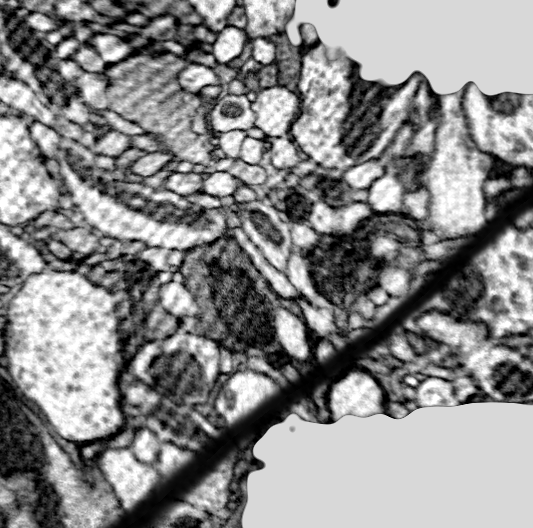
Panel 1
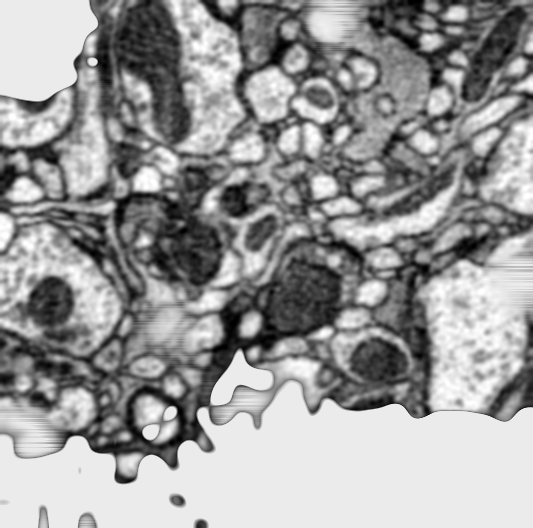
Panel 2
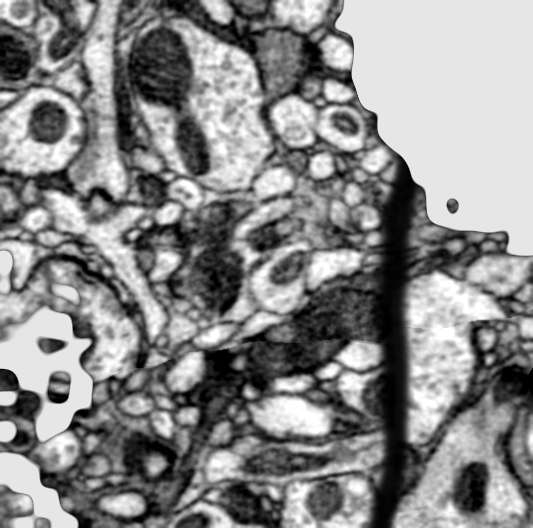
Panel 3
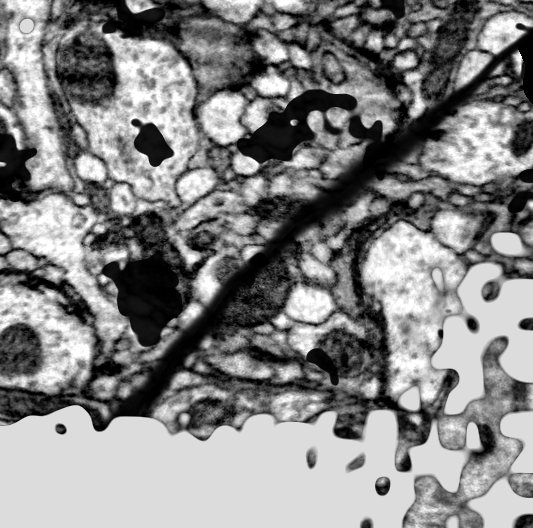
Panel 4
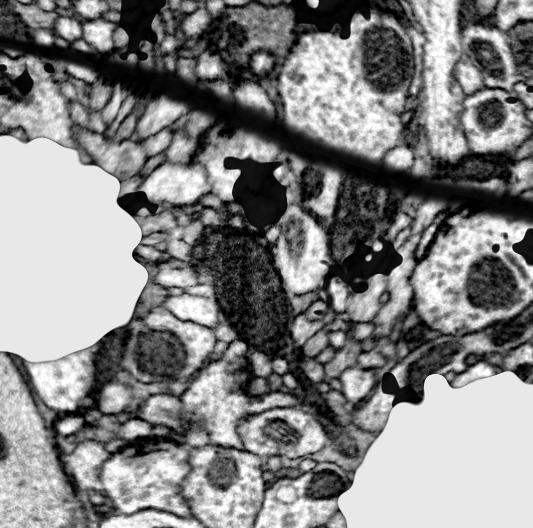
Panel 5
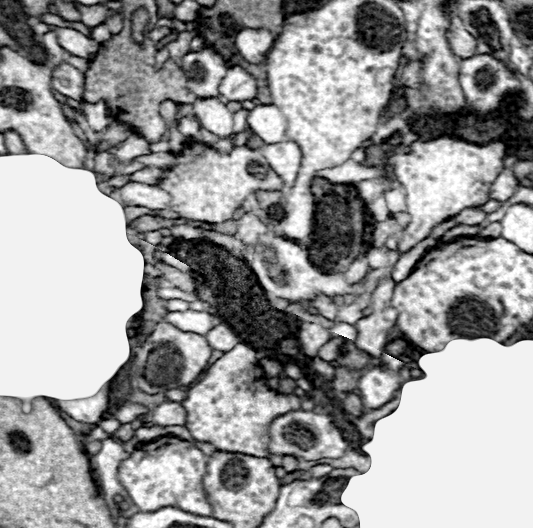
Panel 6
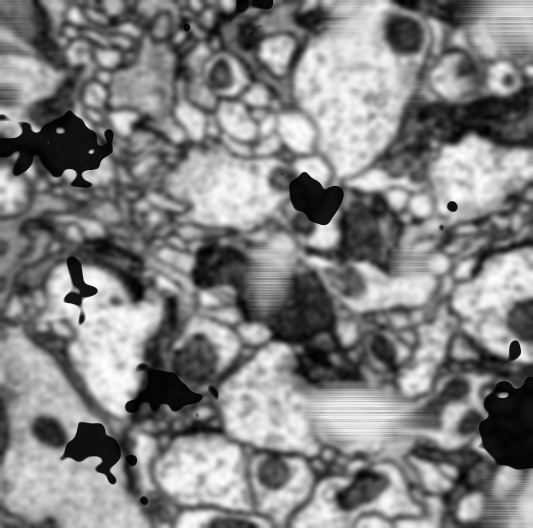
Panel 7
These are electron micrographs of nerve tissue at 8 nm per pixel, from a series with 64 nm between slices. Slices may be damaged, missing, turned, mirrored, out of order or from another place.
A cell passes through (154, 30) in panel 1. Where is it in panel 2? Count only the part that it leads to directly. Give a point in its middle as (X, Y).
(424, 22)

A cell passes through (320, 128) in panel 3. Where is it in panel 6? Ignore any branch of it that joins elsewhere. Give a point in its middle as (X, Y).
(205, 71)

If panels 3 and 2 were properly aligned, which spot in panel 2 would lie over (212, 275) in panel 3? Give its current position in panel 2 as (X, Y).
(191, 245)

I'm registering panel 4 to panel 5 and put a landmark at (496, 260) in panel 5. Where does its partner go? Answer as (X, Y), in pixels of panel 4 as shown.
(9, 336)

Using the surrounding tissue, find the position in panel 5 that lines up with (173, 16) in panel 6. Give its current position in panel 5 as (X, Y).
(181, 27)

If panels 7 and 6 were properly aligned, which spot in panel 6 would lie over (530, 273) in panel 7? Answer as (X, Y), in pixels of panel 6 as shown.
(469, 273)

